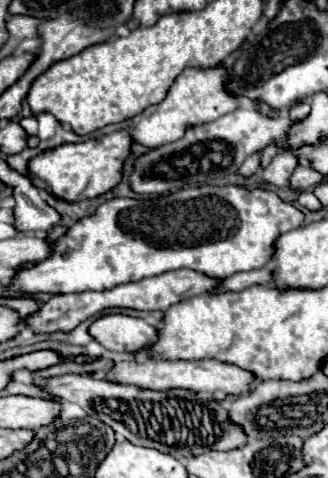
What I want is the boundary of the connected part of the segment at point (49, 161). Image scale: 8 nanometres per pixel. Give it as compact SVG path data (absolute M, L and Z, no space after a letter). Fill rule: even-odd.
M118 130L100 138L90 138L86 142L58 146L50 152L44 152L42 156L36 156L30 162L30 180L34 186L44 186L54 196L68 202L80 202L84 198L102 196L122 182L122 168L126 158L132 154L132 144L134 140L130 132ZM36 178L40 182L36 182Z

